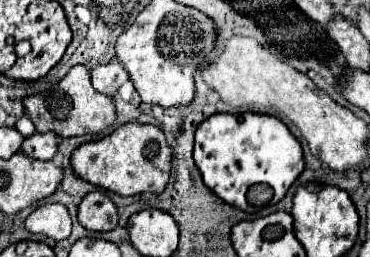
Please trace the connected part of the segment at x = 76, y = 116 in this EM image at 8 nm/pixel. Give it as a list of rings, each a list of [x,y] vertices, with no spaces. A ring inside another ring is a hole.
[[[84,65],[72,67],[56,85],[54,89],[46,93],[36,93],[28,95],[22,99],[26,115],[32,119],[36,125],[36,131],[46,133],[54,131],[60,137],[76,137],[76,135],[86,135],[86,133],[100,133],[108,125],[116,121],[116,107],[112,97],[102,95],[94,91],[90,83],[90,73]]]

